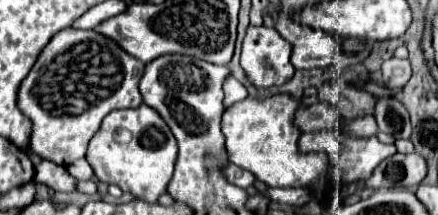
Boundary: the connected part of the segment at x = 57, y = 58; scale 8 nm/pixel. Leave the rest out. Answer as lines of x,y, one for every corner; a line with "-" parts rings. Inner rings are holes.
63,29
55,33
41,57
37,57
29,77
21,81
21,91
17,91
17,107
31,121
31,135
23,151
63,167
83,159
89,139
97,133
107,113
143,103
139,93
143,69
141,61
91,29

